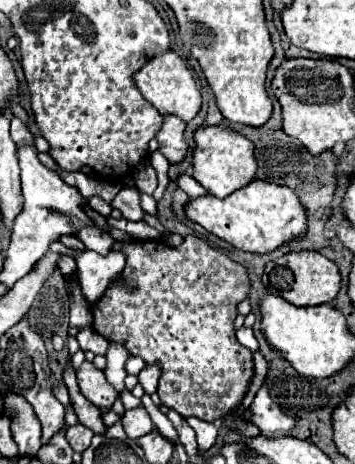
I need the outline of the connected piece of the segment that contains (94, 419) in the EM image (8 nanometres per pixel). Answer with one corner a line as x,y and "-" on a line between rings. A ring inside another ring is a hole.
71,380
71,382
65,382
67,388
69,388
69,396
71,396
71,402
73,402
73,410
79,418
81,424
89,426
95,434
105,434
107,432
107,426
103,424
101,420
101,410
91,404
89,400
85,400
77,388
77,380

